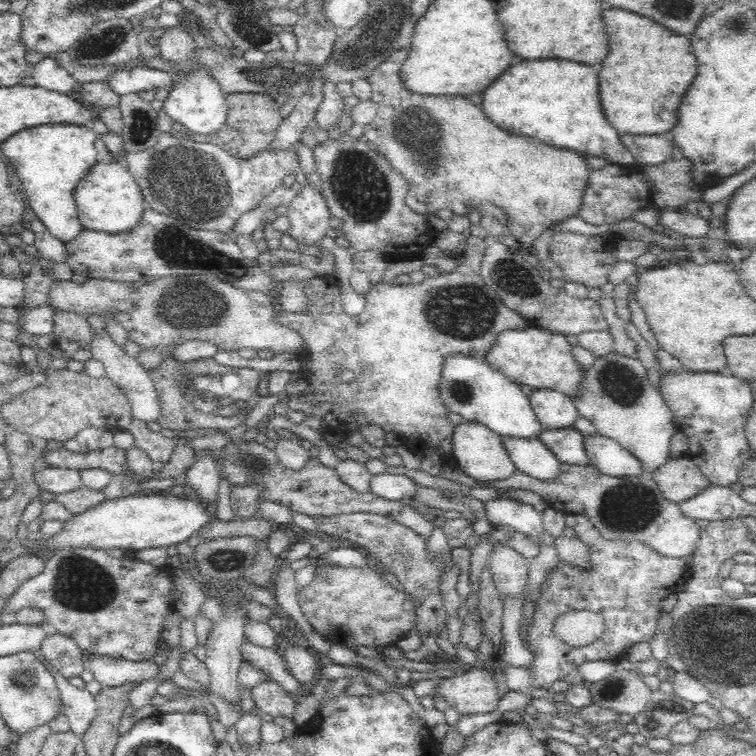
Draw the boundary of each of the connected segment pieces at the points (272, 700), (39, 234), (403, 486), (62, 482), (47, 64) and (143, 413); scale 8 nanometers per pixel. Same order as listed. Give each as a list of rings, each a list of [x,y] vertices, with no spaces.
[[[266,679],[260,686],[254,688],[254,702],[267,718],[275,716],[293,718],[295,698],[277,682]]]
[[[32,214],[24,225],[34,232],[34,245],[42,261],[46,264],[65,262],[65,243],[56,238],[39,218]]]
[[[404,474],[372,475],[370,492],[390,501],[410,502],[418,498],[418,484]]]
[[[43,468],[34,472],[34,480],[40,490],[64,494],[82,488],[82,479],[79,470],[63,468]]]
[[[47,57],[30,68],[30,77],[39,88],[70,95],[75,93],[75,81],[56,59]]]
[[[106,329],[94,332],[92,338],[92,358],[104,364],[106,377],[108,377],[126,397],[132,418],[142,422],[156,422],[160,416],[161,402],[156,392],[156,384],[150,375],[150,370],[144,368],[135,358],[130,357],[126,351],[118,348],[107,335]]]

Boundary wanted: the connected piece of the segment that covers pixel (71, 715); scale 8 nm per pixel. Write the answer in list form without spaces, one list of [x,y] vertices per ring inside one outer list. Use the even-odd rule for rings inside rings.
[[[49,666],[56,677],[56,684],[61,694],[62,712],[70,721],[70,730],[83,735],[94,720],[96,703],[94,695],[86,689],[76,688],[70,684],[55,668]]]

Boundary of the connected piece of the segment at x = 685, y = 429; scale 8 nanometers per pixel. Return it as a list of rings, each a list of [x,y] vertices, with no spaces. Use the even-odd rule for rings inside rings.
[[[661,372],[660,388],[670,409],[674,411],[674,423],[692,444],[688,456],[710,479],[714,486],[729,487],[739,481],[744,463],[753,456],[744,434],[744,427],[754,396],[748,383],[730,373]]]

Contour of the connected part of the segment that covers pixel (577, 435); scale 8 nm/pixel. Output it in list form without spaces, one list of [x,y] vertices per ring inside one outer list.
[[[543,429],[538,438],[563,464],[572,464],[574,466],[589,464],[589,458],[585,451],[585,436],[577,429]]]

